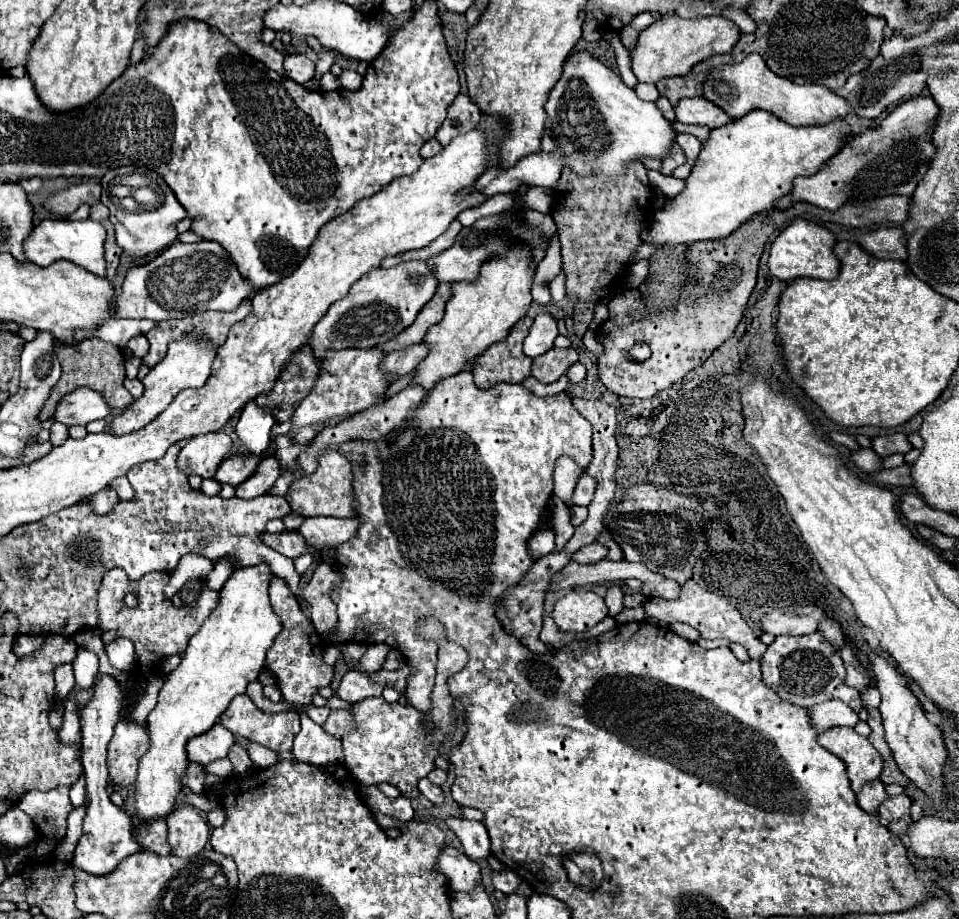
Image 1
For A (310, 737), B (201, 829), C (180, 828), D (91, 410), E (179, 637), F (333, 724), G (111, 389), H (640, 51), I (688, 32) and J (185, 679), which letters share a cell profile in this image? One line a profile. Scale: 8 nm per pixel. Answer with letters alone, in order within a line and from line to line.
A
B C
D
E
F
G
H I
J

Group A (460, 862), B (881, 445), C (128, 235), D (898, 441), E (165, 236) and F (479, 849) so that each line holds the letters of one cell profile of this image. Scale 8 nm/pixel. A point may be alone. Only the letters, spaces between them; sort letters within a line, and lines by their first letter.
A
B D
C E
F

